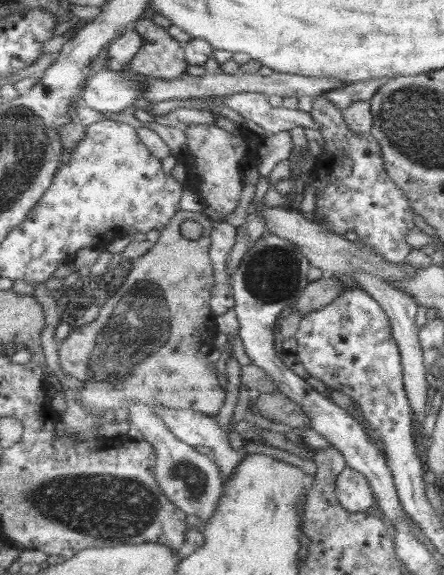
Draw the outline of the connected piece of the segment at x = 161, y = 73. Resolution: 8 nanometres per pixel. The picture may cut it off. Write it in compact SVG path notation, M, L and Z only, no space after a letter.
M140 17L134 29L140 33L143 38L142 46L138 54L130 62L132 72L140 73L142 76L155 77L158 79L175 80L186 73L189 62L182 42L178 42L168 34L168 29L158 26L150 18Z

